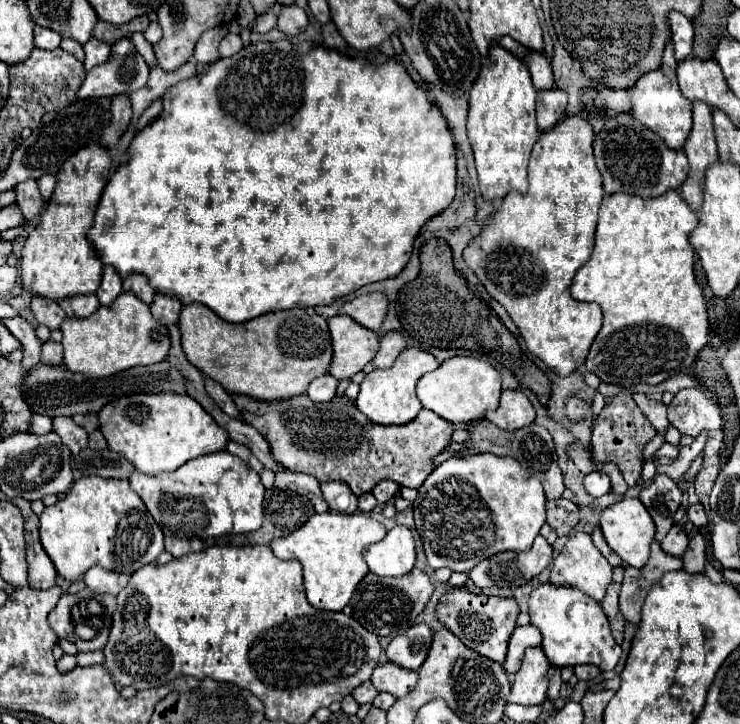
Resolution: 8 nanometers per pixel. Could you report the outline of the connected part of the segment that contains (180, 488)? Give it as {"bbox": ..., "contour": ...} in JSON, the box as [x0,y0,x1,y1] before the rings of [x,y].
{"bbox":[128,451,264,539],"contour":[[[228,451],[190,459],[190,463],[172,473],[146,475],[132,471],[128,481],[144,499],[144,505],[164,535],[170,533],[182,539],[206,539],[226,533],[250,533],[262,525],[264,485],[256,471]]]}

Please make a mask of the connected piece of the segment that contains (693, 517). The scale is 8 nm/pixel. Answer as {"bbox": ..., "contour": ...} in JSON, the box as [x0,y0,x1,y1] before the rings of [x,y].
{"bbox":[688,503,708,527],"contour":[[[700,503],[688,507],[688,519],[690,519],[696,527],[704,527],[706,521],[708,521],[708,519],[706,519],[706,513],[704,513],[704,507],[702,507]]]}

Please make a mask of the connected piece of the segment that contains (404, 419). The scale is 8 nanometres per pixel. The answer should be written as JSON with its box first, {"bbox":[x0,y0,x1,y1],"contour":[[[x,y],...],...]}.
{"bbox":[356,347,440,425],"contour":[[[408,347],[404,349],[392,367],[388,369],[374,369],[364,377],[360,383],[360,393],[356,397],[356,407],[368,415],[372,423],[378,425],[404,425],[410,423],[422,409],[420,399],[416,397],[416,383],[422,373],[434,371],[440,363],[432,353],[426,353],[422,349]]]}

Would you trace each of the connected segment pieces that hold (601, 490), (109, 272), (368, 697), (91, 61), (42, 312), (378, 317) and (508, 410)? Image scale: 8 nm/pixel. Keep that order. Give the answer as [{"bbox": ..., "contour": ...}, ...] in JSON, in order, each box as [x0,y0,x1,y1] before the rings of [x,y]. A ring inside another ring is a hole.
[{"bbox":[584,473,610,497],"contour":[[[588,473],[584,477],[584,487],[586,487],[586,491],[590,495],[602,497],[602,495],[606,495],[610,491],[610,479],[604,473]]]},{"bbox":[96,267,122,305],"contour":[[[104,267],[104,277],[102,277],[102,283],[100,283],[98,291],[96,291],[100,303],[102,305],[110,305],[120,293],[122,293],[120,275],[114,271],[114,267]]]},{"bbox":[352,681,378,705],"contour":[[[370,681],[362,683],[360,687],[356,687],[356,689],[352,691],[352,697],[354,697],[360,705],[364,705],[364,703],[372,703],[376,695],[378,695],[378,691],[374,689],[374,685],[372,685]]]},{"bbox":[84,37,110,71],"contour":[[[92,37],[92,39],[84,45],[84,51],[86,51],[86,61],[84,61],[86,71],[90,71],[92,67],[104,63],[104,61],[110,57],[110,45],[104,43],[104,41],[98,41],[96,37]]]},{"bbox":[32,295,66,329],"contour":[[[40,295],[32,297],[32,313],[38,319],[40,325],[46,325],[48,329],[58,329],[62,319],[66,319],[66,313],[54,299],[46,299]]]},{"bbox":[342,293,386,331],"contour":[[[368,293],[360,295],[348,303],[342,305],[342,313],[364,325],[366,329],[378,331],[384,317],[386,317],[386,295],[382,293]]]},{"bbox":[486,389,536,431],"contour":[[[506,389],[500,397],[500,407],[486,413],[486,419],[500,429],[516,431],[536,419],[536,411],[530,399],[520,389]]]}]

